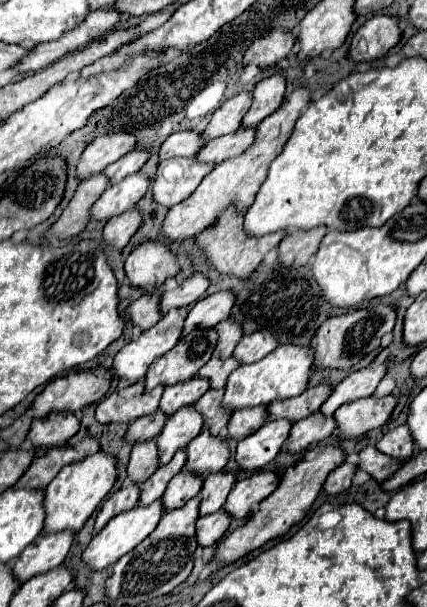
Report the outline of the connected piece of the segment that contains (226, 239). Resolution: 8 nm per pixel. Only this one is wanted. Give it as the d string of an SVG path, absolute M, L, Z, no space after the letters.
M224 211L222 217L220 217L220 221L216 223L216 227L212 227L212 229L208 229L208 231L204 231L204 233L198 235L196 247L204 253L206 261L218 273L246 279L260 265L260 261L264 259L264 255L280 243L282 237L284 237L284 231L278 231L278 233L272 233L272 235L264 235L264 237L246 235L244 229L242 229L242 215L236 213L236 211Z

